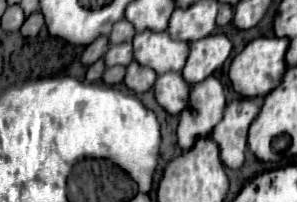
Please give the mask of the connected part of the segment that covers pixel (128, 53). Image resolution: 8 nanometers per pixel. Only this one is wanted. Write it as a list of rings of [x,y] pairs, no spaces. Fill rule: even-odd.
[[[116,44],[116,46],[110,46],[110,50],[104,56],[104,64],[108,68],[110,66],[116,66],[116,64],[128,66],[130,62],[132,62],[132,44]]]

